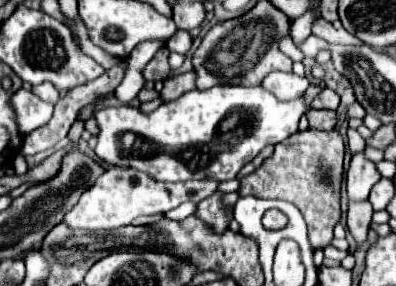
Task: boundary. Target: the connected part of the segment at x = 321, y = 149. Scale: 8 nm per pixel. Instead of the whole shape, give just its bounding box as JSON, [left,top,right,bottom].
[239,131,343,249]

